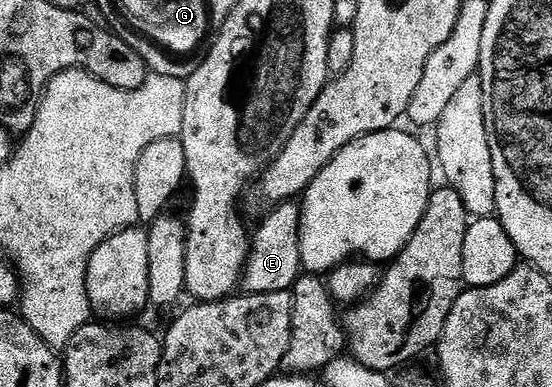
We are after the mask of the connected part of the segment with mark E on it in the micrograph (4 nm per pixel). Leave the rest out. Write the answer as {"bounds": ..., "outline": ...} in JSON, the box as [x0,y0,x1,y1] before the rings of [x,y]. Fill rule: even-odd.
{"bounds":[242,200,302,293],"outline":[[[285,200],[267,209],[260,229],[253,231],[248,246],[248,260],[244,263],[242,288],[245,293],[286,292],[302,274],[300,262],[300,206],[296,200]]]}

